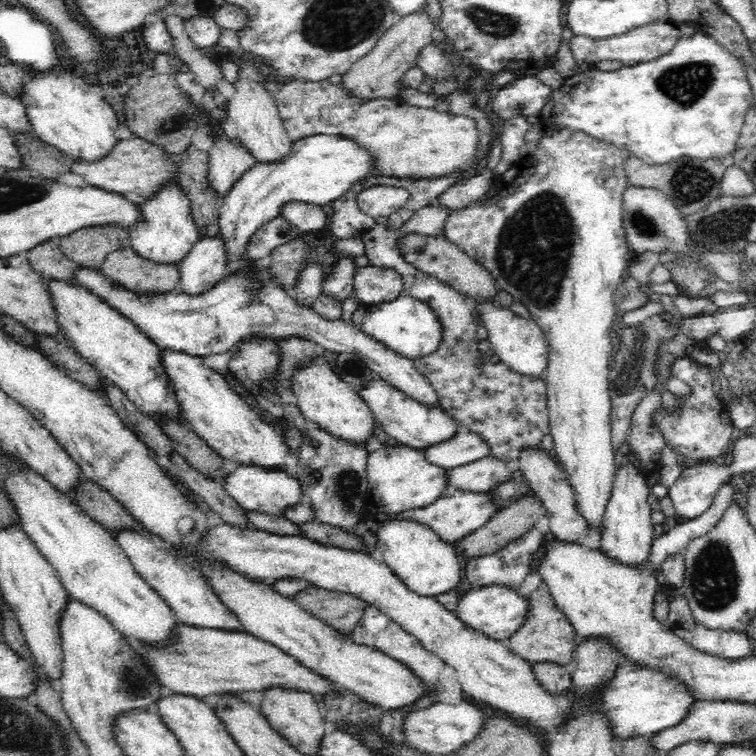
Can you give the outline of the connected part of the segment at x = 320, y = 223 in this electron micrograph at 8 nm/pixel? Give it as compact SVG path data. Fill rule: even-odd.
M290 202L282 208L284 216L296 228L304 232L317 231L329 224L330 211L326 206L318 206L310 202Z

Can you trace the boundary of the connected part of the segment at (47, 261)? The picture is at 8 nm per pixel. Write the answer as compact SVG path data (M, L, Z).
M58 238L27 252L27 259L33 270L42 274L46 279L70 285L78 284L77 273L81 267L74 265L74 262L60 251Z

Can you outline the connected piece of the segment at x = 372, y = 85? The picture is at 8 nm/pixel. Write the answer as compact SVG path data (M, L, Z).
M425 11L403 17L385 30L375 45L359 58L343 75L342 86L360 98L392 98L402 88L401 78L409 68L415 67L420 52L431 43L433 26Z

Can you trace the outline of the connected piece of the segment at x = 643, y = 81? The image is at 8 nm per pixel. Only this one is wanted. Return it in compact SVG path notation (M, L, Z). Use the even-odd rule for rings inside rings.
M699 31L696 36L692 38L682 38L678 40L678 44L674 46L674 50L666 56L660 57L656 61L644 62L629 67L622 67L612 72L602 72L591 66L585 71L576 72L571 77L566 77L563 85L553 90L550 102L546 103L542 113L538 116L539 122L546 122L546 124L556 124L560 128L567 128L574 132L583 132L589 134L592 138L604 141L605 143L613 144L618 148L627 150L631 155L641 158L646 164L650 166L664 165L670 163L674 159L680 157L695 157L700 160L720 160L724 156L731 154L736 148L738 138L740 138L741 128L746 118L746 112L750 111L750 106L753 104L754 93L752 86L747 79L747 74L740 61L733 55L714 42L703 32Z

